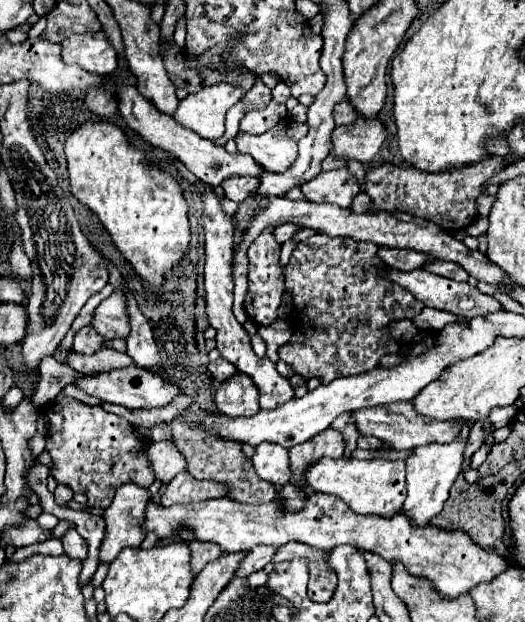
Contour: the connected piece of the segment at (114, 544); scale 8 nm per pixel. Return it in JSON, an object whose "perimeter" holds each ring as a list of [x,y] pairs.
{"perimeter":[[[126,483],[116,489],[112,505],[102,515],[106,521],[106,533],[100,545],[100,563],[110,563],[124,547],[140,547],[144,541],[140,521],[148,501],[148,489],[134,483]]]}

